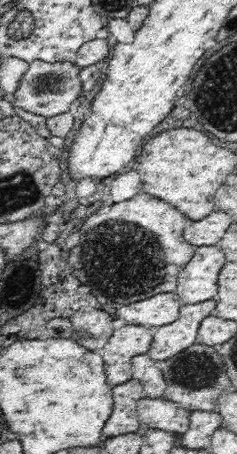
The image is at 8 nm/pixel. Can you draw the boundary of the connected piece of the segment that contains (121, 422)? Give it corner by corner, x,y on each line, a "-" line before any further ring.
133,377
120,385
113,386
111,390
114,405
112,417
104,425
104,435
111,438
138,431
141,419
136,414
137,401
144,397
143,385

